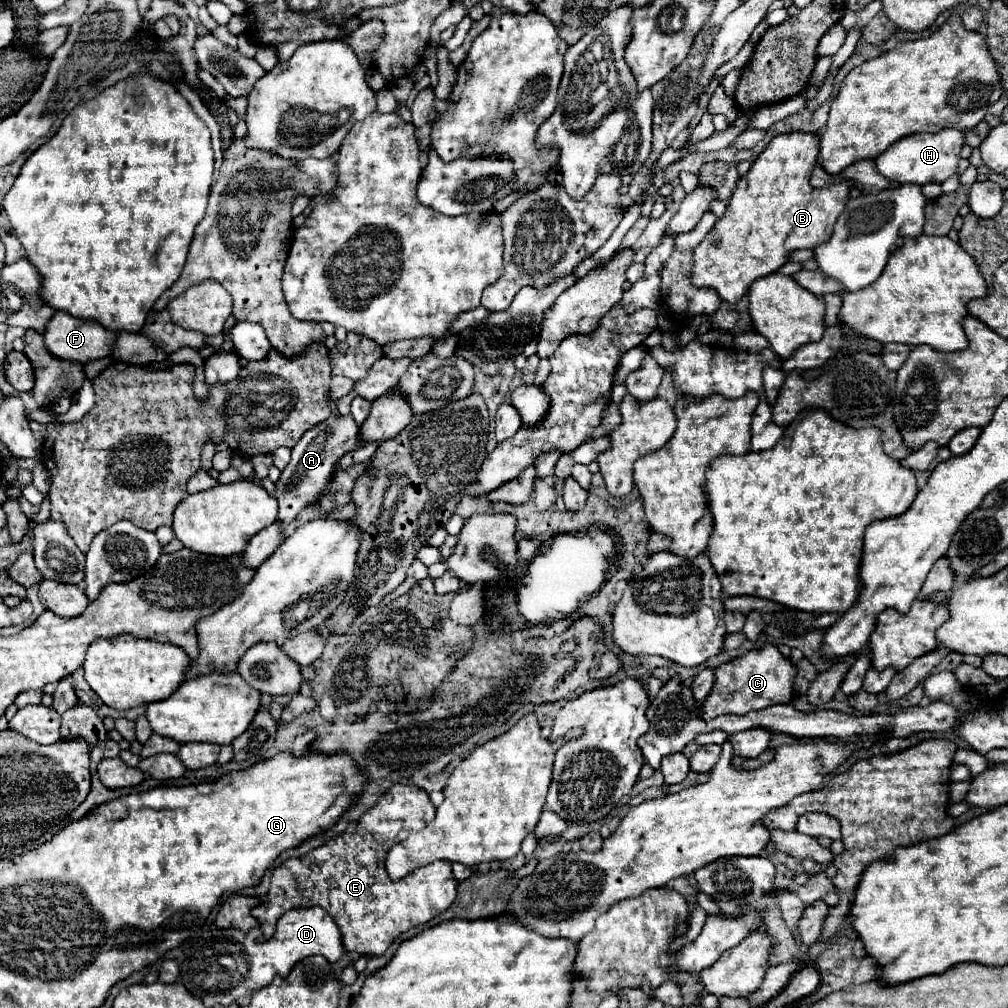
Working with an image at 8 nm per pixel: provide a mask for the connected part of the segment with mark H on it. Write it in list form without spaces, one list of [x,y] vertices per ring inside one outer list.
[[[943,129],[939,133],[915,133],[895,141],[885,153],[875,159],[877,171],[891,183],[943,183],[957,171],[957,163],[961,159],[961,147],[965,145],[965,133],[959,129]]]

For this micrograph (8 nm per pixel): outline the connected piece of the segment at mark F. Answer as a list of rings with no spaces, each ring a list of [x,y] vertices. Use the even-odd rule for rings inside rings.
[[[55,311],[51,321],[47,323],[47,329],[43,333],[47,351],[53,357],[61,357],[65,361],[79,361],[79,363],[87,363],[93,359],[103,359],[109,355],[111,345],[115,341],[117,333],[111,333],[107,329],[103,329],[99,323],[95,321],[87,321],[87,319],[77,319],[65,311]]]

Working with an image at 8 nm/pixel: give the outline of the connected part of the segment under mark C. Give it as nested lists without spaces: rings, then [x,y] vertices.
[[[765,645],[759,651],[719,665],[715,671],[715,685],[703,703],[703,719],[711,721],[719,715],[745,715],[777,703],[789,703],[793,697],[793,679],[797,675],[795,665],[785,659],[775,645]]]

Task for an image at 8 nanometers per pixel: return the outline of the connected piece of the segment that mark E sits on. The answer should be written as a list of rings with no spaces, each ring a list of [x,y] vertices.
[[[393,785],[391,791],[387,791],[375,807],[371,807],[355,825],[355,831],[347,831],[335,839],[329,839],[325,845],[309,851],[309,855],[299,857],[299,859],[289,859],[281,867],[273,871],[271,877],[271,887],[267,893],[267,903],[265,903],[265,923],[263,929],[265,933],[271,933],[275,929],[277,919],[281,917],[281,903],[295,903],[295,907],[323,907],[333,921],[337,923],[343,939],[345,951],[355,951],[365,957],[381,957],[387,947],[405,931],[427,923],[435,915],[443,913],[445,909],[451,907],[455,901],[457,893],[457,881],[451,873],[451,863],[449,861],[435,861],[427,867],[421,867],[419,871],[409,873],[401,881],[391,881],[385,873],[385,855],[387,851],[407,839],[411,831],[423,829],[431,819],[435,817],[435,807],[429,801],[429,795],[423,789],[411,787],[411,785]]]

